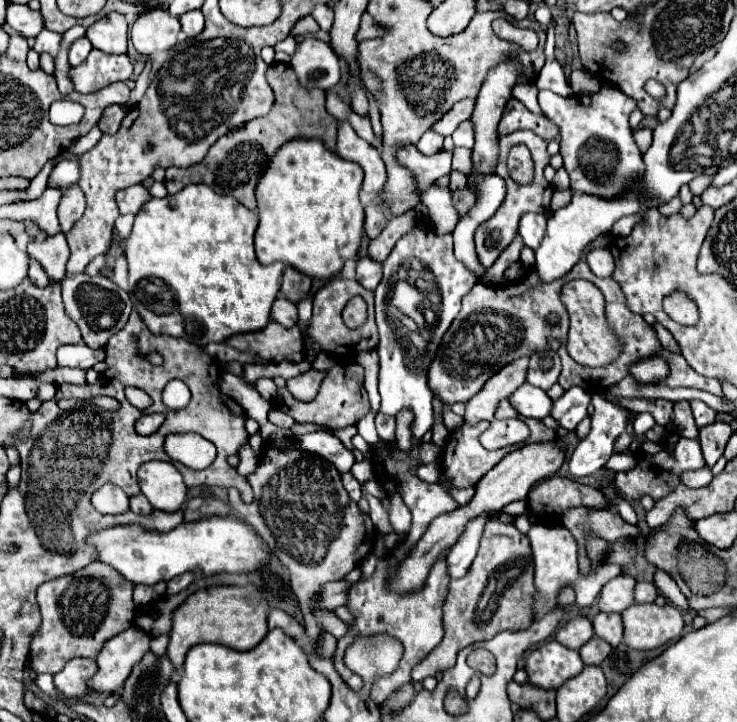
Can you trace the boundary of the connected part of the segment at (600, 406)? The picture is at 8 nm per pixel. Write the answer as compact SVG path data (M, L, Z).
M598 393L592 395L592 405L594 413L590 435L580 441L568 463L568 471L574 479L592 475L604 467L614 451L614 441L624 431L628 421L628 411L618 409Z

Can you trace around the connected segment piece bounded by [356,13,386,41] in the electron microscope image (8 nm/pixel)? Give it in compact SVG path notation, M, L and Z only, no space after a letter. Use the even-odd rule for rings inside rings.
M368 13L362 15L362 23L360 23L360 31L356 35L358 41L364 41L364 39L374 39L374 37L382 37L386 35L386 27L378 25Z

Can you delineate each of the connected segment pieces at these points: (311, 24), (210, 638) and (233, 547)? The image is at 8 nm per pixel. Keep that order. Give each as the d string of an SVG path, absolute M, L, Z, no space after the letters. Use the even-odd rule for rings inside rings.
M306 15L302 19L296 21L296 25L292 27L292 35L306 35L306 33L314 33L316 31L316 21L312 15Z
M216 585L208 589L200 589L192 593L178 611L172 613L172 631L168 643L168 659L172 661L174 669L180 671L184 665L184 657L190 647L198 643L220 643L236 651L250 651L254 649L264 635L268 633L266 613L268 603L262 593L254 585Z
M236 517L200 519L198 523L178 525L168 533L152 533L136 525L122 525L90 535L88 543L98 549L100 561L112 565L134 585L154 585L158 581L170 581L172 577L186 571L194 571L204 577L216 573L250 573L268 563L270 555L252 527Z

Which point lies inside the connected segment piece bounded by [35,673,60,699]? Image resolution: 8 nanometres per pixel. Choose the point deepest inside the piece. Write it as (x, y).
(44, 681)

